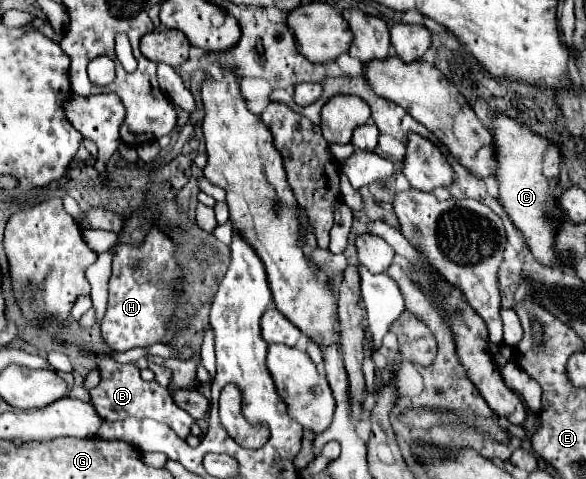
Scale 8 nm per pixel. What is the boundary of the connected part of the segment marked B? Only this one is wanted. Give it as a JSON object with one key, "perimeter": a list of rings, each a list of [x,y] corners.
{"perimeter":[[[87,354],[87,356],[91,356],[101,376],[101,382],[95,388],[91,388],[89,394],[91,394],[91,404],[95,406],[97,414],[103,420],[115,422],[115,420],[127,420],[127,418],[153,418],[167,424],[179,438],[185,438],[189,434],[189,428],[195,420],[173,402],[167,388],[161,388],[157,382],[145,382],[139,376],[137,366],[119,364],[109,354]]]}

